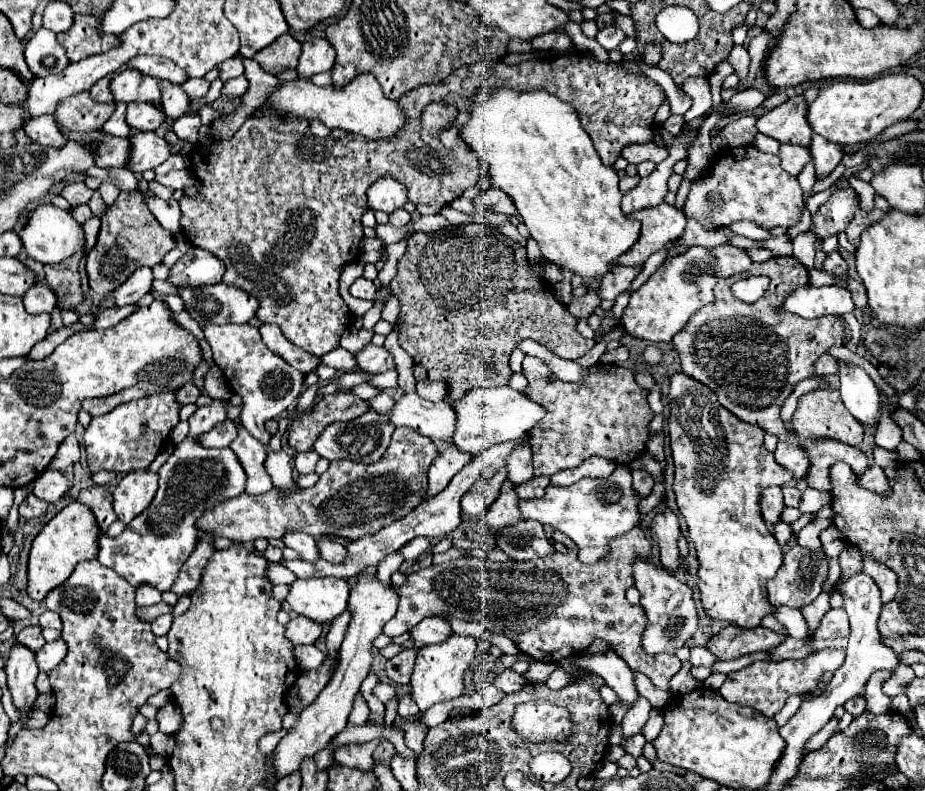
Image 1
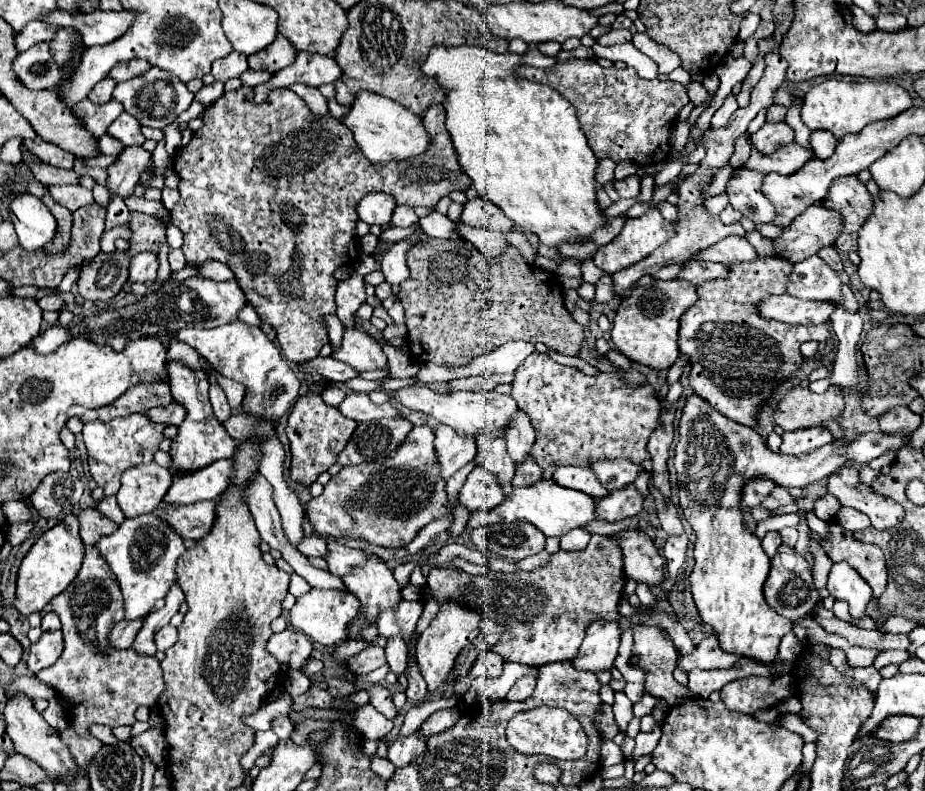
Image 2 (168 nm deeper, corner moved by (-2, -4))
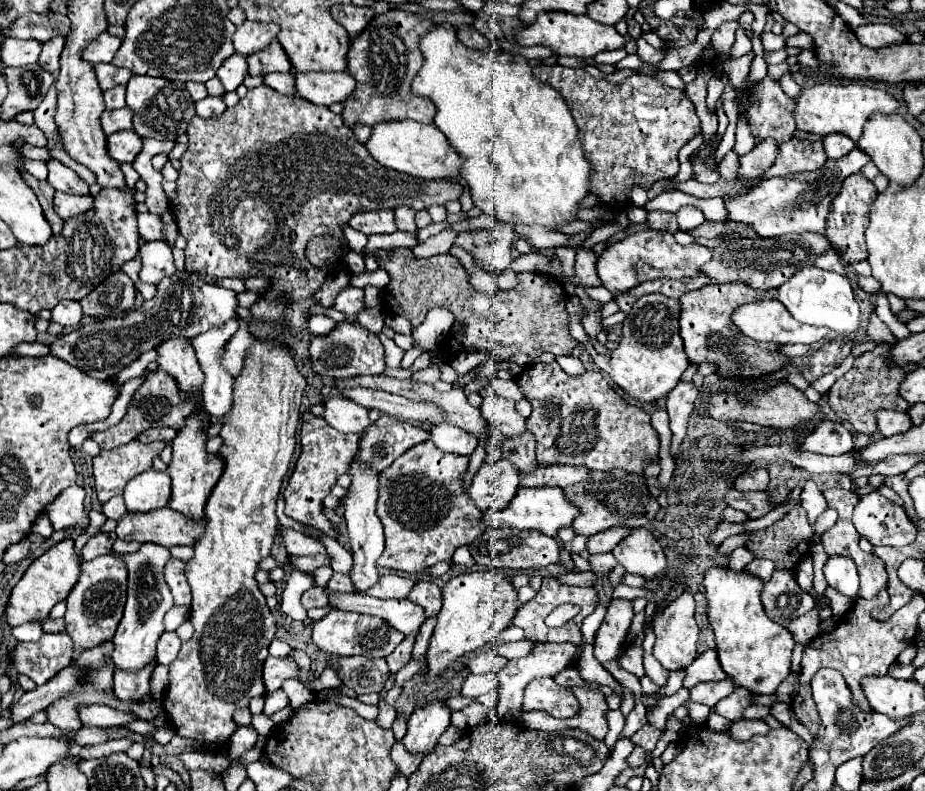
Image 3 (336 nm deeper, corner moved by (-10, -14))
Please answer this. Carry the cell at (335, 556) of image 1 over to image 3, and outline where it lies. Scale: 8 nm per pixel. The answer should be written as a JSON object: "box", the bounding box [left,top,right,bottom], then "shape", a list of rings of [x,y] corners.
{"box":[277,525,325,555],"shape":[[[279,525],[277,533],[281,535],[281,541],[283,541],[287,553],[291,553],[291,555],[317,555],[317,553],[325,555],[325,547],[321,543],[317,543],[315,539],[303,535],[301,531]]]}

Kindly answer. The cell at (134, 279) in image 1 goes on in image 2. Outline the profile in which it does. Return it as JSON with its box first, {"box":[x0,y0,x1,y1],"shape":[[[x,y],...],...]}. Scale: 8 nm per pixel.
{"box":[123,253,157,295],"shape":[[[139,253],[139,255],[135,255],[131,259],[129,279],[123,285],[123,291],[129,295],[133,283],[155,281],[155,275],[157,275],[157,255],[153,255],[153,253]]]}

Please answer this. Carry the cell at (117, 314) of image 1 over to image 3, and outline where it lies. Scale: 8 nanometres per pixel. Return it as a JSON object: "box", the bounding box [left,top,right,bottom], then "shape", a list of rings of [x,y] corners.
{"box":[13,343,49,357],"shape":[[[21,343],[13,355],[21,355],[21,357],[45,357],[49,355],[49,347],[41,345],[41,343]]]}

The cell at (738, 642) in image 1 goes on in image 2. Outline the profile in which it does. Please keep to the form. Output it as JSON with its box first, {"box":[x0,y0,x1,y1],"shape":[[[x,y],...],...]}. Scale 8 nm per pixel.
{"box":[679,635,741,671],"shape":[[[709,635],[707,639],[703,639],[697,645],[697,649],[691,655],[681,657],[679,667],[685,671],[691,671],[691,669],[729,669],[739,659],[741,659],[741,655],[721,649],[719,639],[715,635]]]}

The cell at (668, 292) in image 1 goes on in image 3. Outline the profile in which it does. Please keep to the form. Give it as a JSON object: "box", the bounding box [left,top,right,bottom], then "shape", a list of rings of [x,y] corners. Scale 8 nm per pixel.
{"box":[593,295,689,403],"shape":[[[663,295],[641,297],[623,321],[623,335],[617,349],[605,355],[593,353],[593,361],[633,399],[641,403],[655,403],[665,397],[689,365],[683,351],[683,339],[679,337],[679,301],[665,299]]]}

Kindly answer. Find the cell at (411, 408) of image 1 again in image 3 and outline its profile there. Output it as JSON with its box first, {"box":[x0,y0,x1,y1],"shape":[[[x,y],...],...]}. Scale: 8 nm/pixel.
{"box":[323,397,369,435],"shape":[[[331,397],[327,401],[323,401],[325,411],[323,411],[323,419],[337,431],[341,433],[357,433],[361,435],[369,425],[369,411],[365,411],[363,407],[357,407],[355,403],[347,403],[347,399],[341,397]]]}

